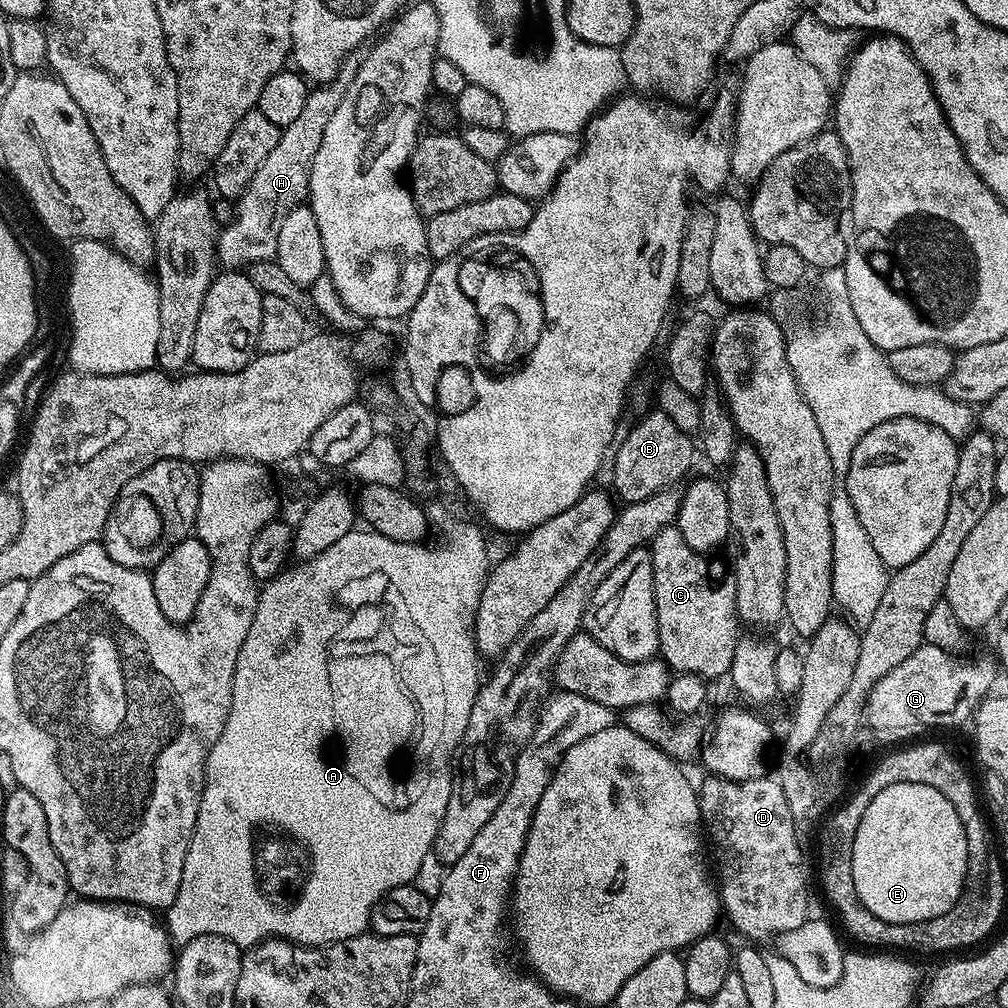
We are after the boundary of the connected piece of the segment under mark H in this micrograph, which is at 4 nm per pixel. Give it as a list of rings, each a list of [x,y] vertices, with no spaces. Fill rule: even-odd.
[[[337,78],[309,91],[306,106],[302,106],[302,114],[298,114],[290,126],[283,128],[278,146],[270,150],[266,162],[258,166],[258,174],[254,174],[250,186],[246,186],[239,196],[235,205],[235,223],[229,224],[219,233],[216,254],[221,265],[238,270],[248,264],[275,257],[282,218],[307,201],[314,154],[318,154],[318,146],[322,146],[322,134],[326,134],[326,126],[334,110],[338,110],[338,102],[342,102],[347,89],[348,80]]]

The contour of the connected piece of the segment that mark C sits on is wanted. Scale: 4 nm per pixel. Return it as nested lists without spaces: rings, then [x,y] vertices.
[[[663,528],[653,538],[650,551],[654,570],[654,598],[656,599],[656,621],[658,622],[658,652],[673,673],[689,672],[705,678],[727,677],[732,671],[736,643],[742,638],[742,621],[736,614],[736,590],[731,583],[712,585],[708,564],[703,555],[690,547],[682,538],[679,528]]]

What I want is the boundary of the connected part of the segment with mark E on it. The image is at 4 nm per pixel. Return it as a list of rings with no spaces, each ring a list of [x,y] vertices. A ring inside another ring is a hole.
[[[886,786],[867,807],[854,838],[853,876],[866,910],[886,923],[918,923],[955,906],[967,875],[966,834],[954,806],[932,786]]]

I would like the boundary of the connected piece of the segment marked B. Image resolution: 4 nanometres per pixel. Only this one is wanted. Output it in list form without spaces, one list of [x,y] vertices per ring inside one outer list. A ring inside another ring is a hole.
[[[652,410],[649,416],[644,416],[624,436],[624,441],[617,443],[614,448],[616,461],[612,464],[612,484],[616,487],[615,495],[621,496],[624,504],[642,502],[650,498],[650,494],[658,494],[658,490],[679,485],[680,479],[692,468],[692,448],[694,452],[694,440],[691,435],[678,430],[671,418],[659,410]]]

